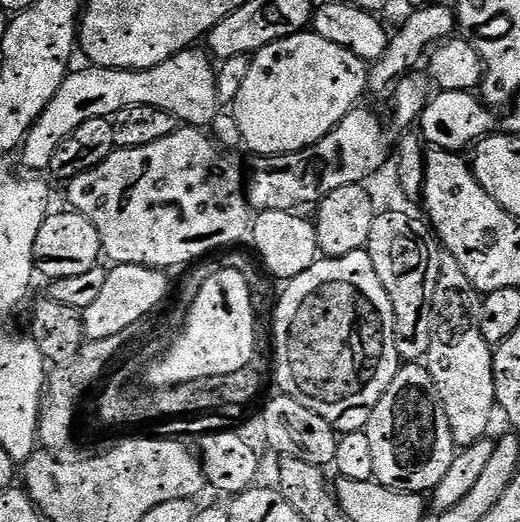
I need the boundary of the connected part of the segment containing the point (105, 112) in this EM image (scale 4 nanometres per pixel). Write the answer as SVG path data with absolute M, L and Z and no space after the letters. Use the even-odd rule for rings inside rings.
M202 47L180 51L172 55L172 59L151 69L85 68L67 72L64 83L60 83L60 91L52 95L52 103L44 107L40 119L36 119L36 123L28 131L20 146L22 161L30 168L27 170L49 170L56 147L65 137L72 135L72 131L76 131L80 123L97 117L114 117L121 109L130 105L168 111L168 115L172 115L186 127L213 126L216 115L220 112L216 95L216 65L209 52Z

